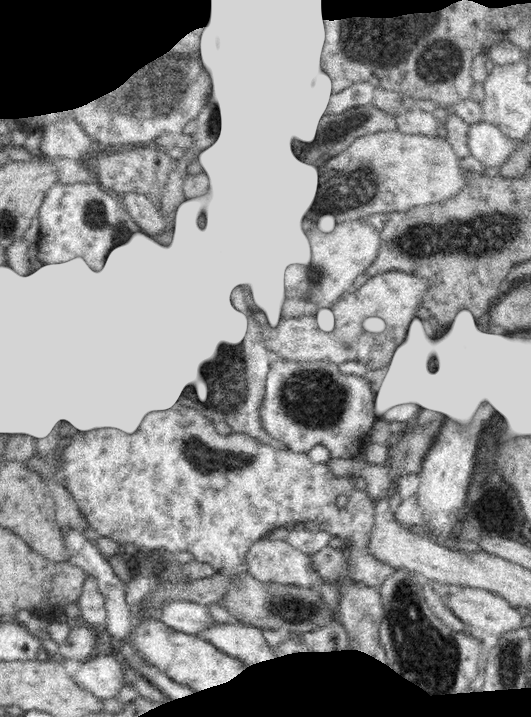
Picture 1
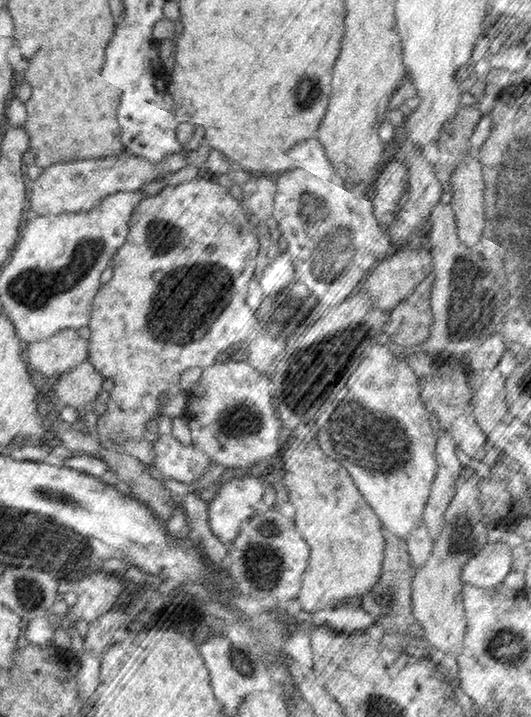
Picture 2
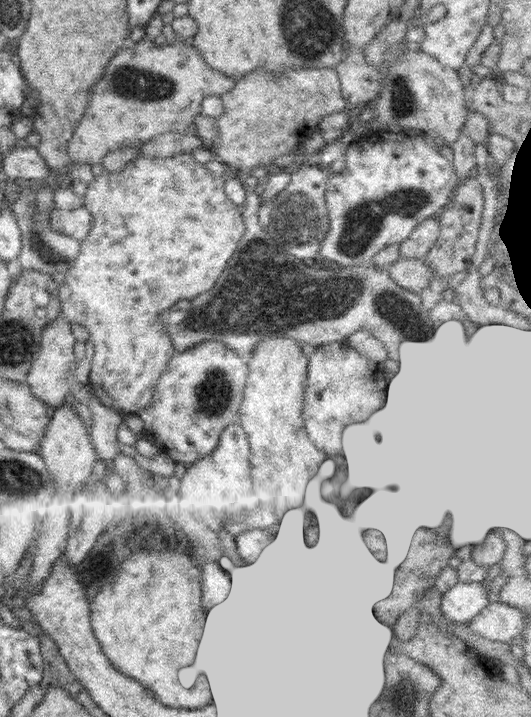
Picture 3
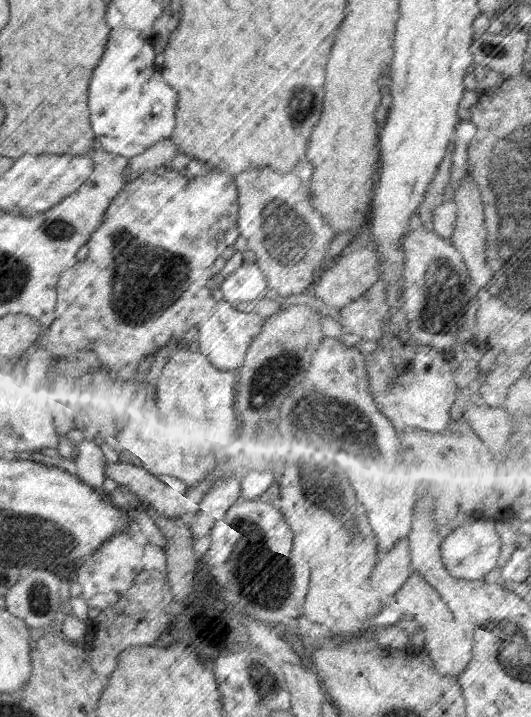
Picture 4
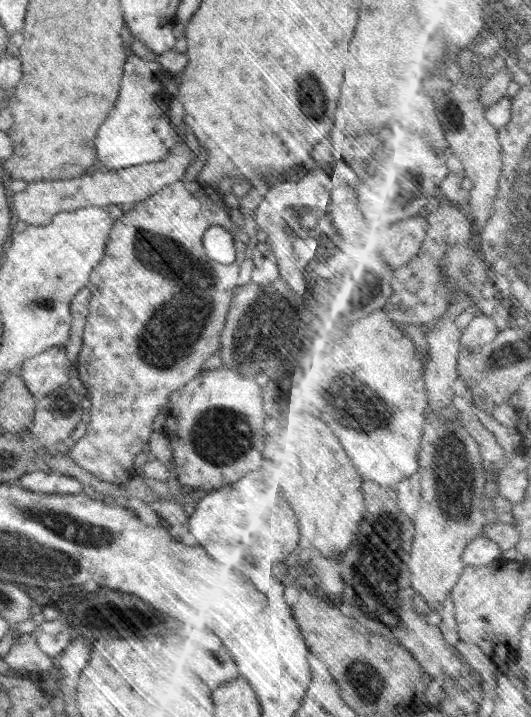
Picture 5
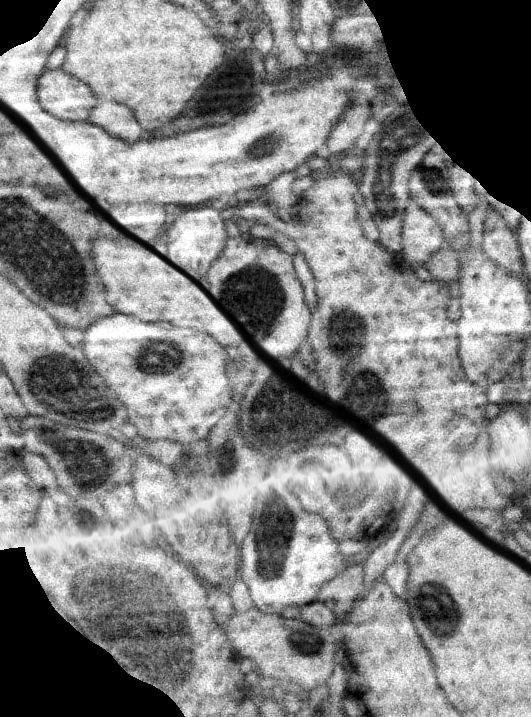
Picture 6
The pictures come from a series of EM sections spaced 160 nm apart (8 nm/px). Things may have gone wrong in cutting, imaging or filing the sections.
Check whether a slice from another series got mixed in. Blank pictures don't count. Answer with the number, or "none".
none

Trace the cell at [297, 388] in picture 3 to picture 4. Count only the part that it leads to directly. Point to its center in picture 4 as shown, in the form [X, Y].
[334, 552]

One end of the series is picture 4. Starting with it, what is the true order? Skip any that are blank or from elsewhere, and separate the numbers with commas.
4, 2, 5, 6, 1, 3

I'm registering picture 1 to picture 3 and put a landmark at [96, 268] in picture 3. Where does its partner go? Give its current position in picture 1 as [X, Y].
[187, 526]

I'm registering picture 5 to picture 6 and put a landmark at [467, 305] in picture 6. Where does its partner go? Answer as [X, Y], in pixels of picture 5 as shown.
[60, 288]

